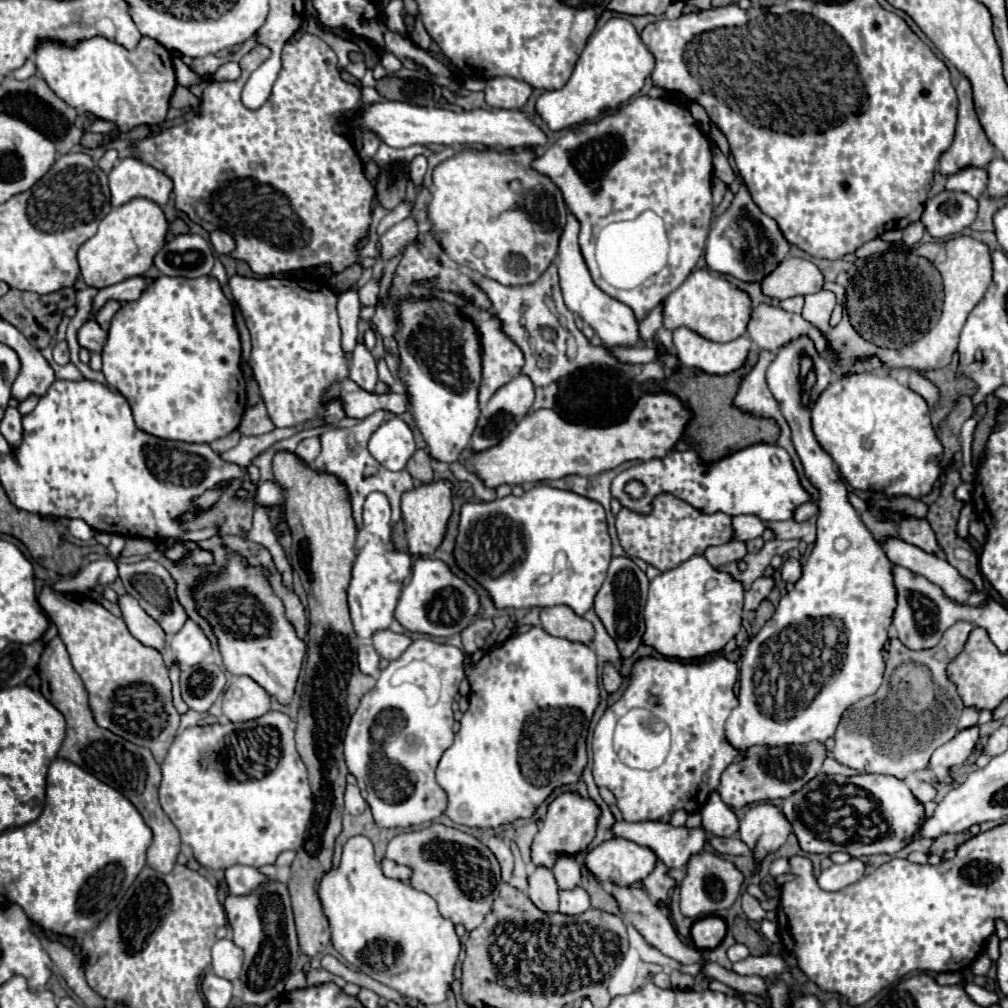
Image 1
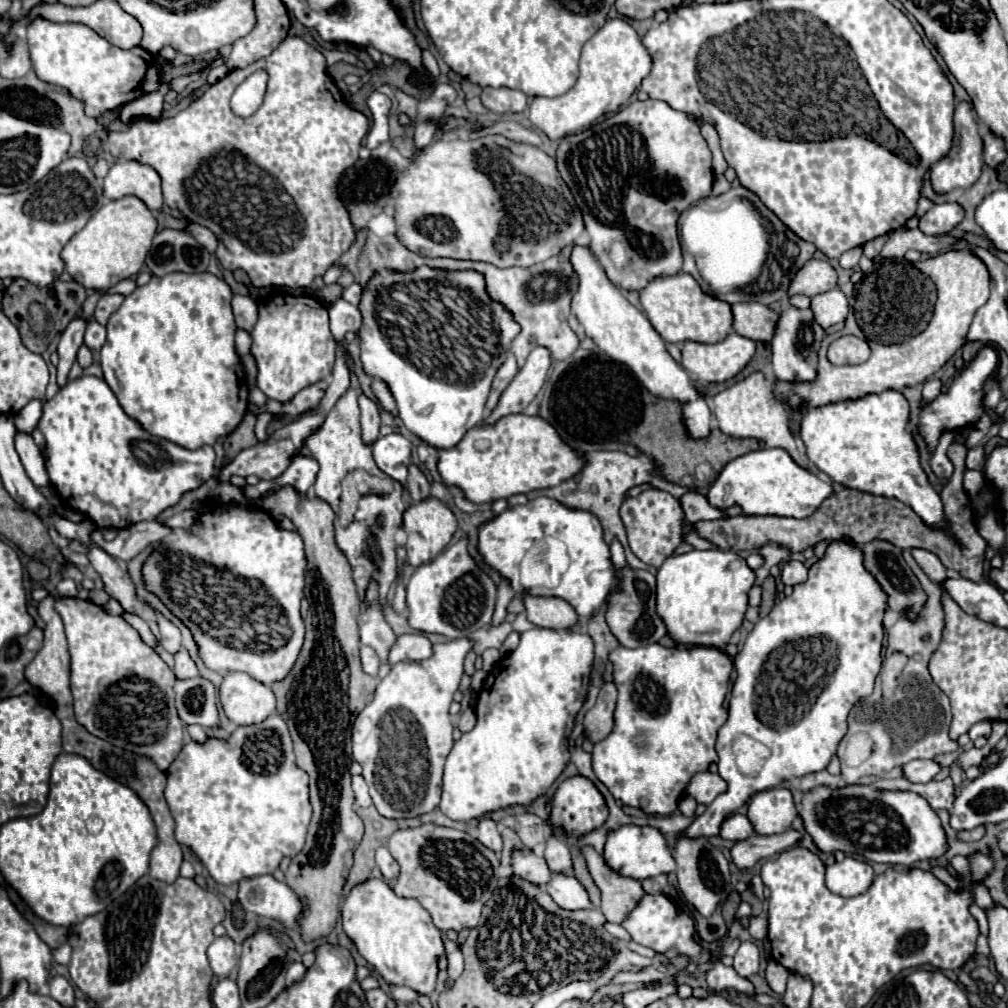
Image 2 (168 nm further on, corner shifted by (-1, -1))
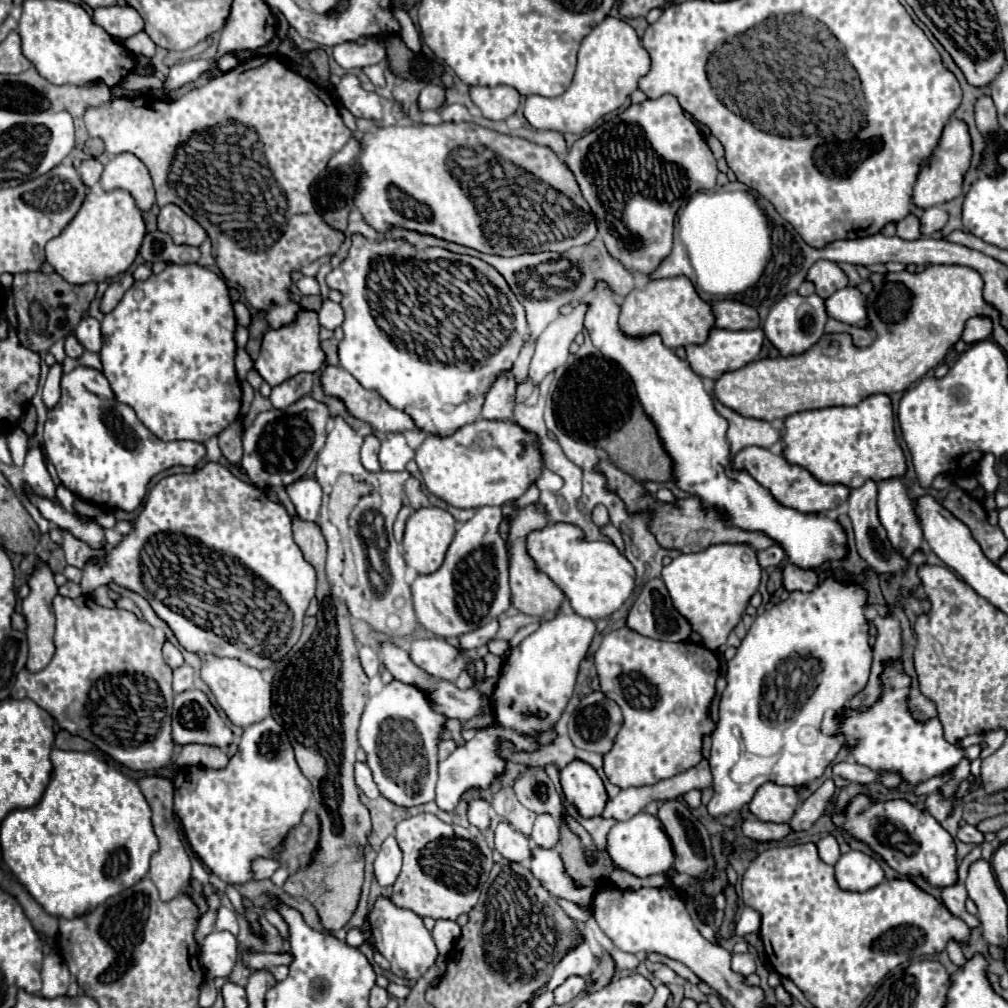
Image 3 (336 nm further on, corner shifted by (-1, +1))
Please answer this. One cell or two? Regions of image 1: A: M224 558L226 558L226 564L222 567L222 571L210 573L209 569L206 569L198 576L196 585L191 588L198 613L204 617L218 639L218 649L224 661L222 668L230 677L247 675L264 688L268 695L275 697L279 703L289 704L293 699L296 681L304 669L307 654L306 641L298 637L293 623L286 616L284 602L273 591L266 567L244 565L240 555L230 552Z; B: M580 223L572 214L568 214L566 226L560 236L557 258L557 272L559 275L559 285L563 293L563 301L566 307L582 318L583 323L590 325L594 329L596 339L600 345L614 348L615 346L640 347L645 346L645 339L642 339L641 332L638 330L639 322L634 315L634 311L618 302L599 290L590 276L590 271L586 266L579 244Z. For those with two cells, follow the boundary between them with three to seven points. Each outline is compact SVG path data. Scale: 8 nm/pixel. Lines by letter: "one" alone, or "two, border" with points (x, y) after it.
A: one
B: one

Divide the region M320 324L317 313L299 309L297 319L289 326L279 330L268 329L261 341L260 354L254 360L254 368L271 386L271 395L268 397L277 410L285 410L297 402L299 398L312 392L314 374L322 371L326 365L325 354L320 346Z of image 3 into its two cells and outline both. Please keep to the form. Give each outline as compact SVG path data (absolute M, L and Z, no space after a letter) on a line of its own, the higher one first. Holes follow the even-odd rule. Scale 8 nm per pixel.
M302 309L298 310L297 319L289 326L283 326L279 330L268 329L261 341L260 354L257 360L254 360L257 373L272 387L295 377L295 374L322 371L326 358L320 346L319 330L317 313Z
M310 372L295 374L295 377L281 382L278 386L271 387L271 395L268 397L277 410L285 410L297 402L299 398L309 395L312 392L314 374Z

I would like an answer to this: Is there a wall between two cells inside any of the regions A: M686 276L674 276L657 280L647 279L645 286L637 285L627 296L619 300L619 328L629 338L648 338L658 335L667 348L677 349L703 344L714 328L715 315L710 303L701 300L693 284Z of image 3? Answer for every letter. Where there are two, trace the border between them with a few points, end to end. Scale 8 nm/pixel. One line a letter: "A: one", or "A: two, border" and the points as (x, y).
A: one

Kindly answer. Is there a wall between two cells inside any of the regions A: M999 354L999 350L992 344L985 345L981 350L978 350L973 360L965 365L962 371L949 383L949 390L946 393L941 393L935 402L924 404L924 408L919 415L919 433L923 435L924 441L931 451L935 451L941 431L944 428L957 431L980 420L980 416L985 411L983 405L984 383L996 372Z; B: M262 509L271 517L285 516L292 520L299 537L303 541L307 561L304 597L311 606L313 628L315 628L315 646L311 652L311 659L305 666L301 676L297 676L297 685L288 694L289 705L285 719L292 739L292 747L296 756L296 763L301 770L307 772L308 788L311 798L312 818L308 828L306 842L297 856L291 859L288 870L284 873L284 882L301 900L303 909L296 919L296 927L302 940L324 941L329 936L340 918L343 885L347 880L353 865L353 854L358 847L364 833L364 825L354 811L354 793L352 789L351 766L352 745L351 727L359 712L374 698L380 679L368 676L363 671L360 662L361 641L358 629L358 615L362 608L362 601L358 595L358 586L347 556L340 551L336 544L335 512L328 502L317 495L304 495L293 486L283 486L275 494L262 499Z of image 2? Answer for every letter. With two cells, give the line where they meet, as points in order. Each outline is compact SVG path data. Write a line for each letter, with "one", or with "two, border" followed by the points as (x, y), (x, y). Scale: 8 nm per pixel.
A: one
B: one

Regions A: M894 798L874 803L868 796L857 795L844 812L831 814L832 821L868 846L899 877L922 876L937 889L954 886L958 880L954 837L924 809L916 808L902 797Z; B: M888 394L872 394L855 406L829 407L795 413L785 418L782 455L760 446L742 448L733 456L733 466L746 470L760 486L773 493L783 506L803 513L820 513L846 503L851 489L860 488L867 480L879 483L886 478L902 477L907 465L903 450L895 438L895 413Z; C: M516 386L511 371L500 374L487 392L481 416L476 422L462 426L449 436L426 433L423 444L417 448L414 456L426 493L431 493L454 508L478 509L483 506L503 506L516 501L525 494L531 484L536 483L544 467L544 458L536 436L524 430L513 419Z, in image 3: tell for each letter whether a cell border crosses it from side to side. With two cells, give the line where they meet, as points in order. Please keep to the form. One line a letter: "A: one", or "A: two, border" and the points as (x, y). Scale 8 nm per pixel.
A: one
B: two, border (781, 455), (790, 463), (804, 467), (822, 483), (842, 483), (850, 489)
C: two, border (480, 417), (503, 421), (509, 418), (512, 419)

